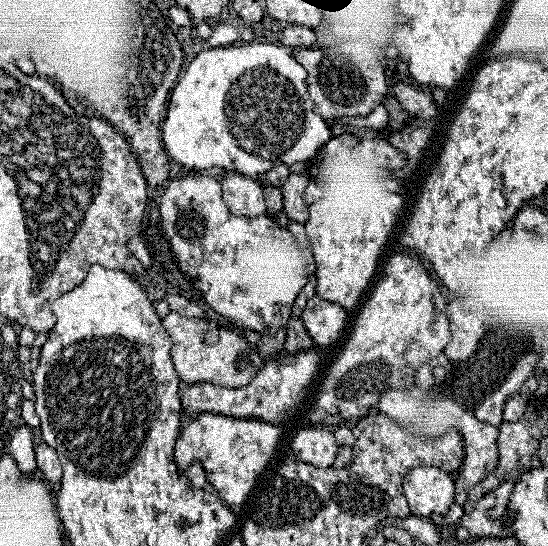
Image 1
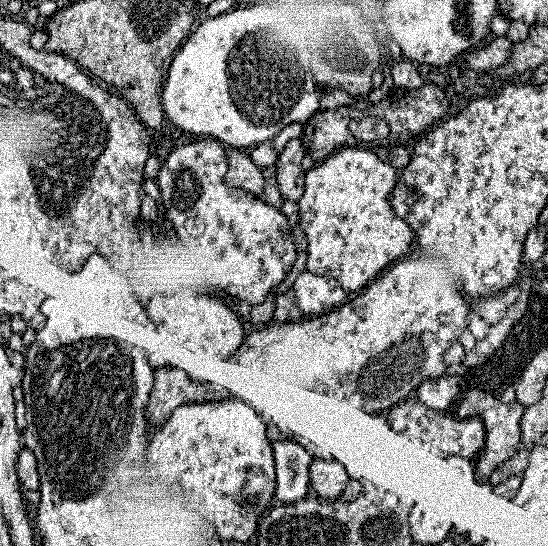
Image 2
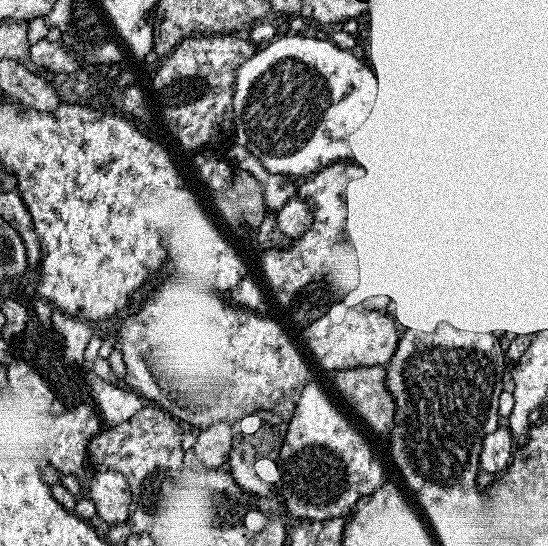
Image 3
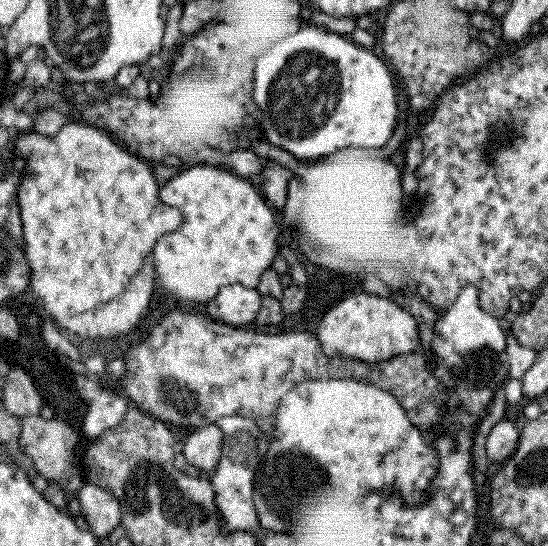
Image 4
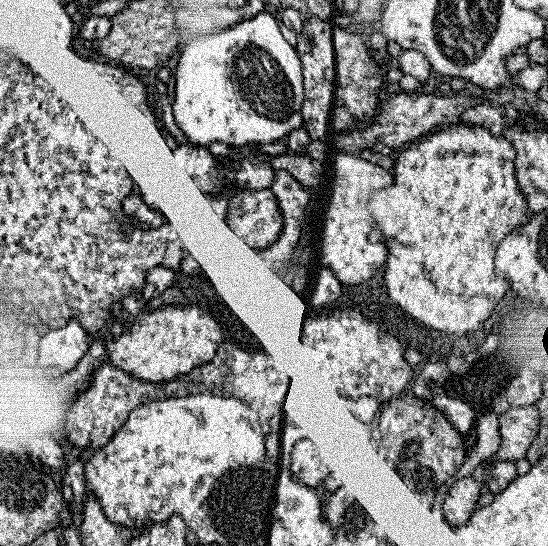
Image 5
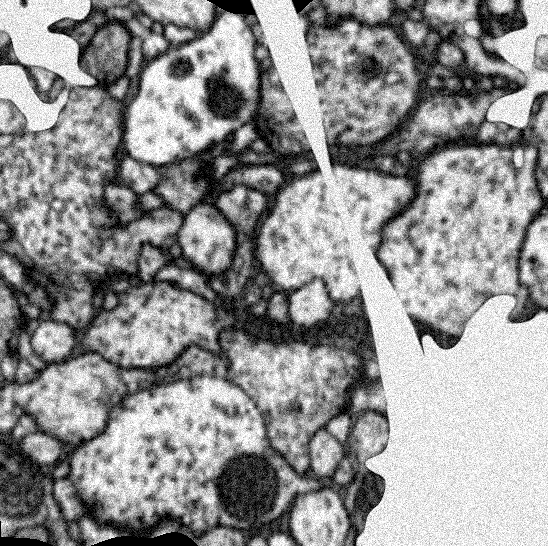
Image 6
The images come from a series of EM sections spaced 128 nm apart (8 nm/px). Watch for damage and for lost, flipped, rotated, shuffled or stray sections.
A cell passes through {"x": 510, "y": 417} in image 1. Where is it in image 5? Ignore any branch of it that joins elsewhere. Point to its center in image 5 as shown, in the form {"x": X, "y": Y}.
{"x": 524, "y": 390}

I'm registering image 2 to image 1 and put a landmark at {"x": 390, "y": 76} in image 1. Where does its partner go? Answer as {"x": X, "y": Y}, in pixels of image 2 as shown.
{"x": 378, "y": 47}

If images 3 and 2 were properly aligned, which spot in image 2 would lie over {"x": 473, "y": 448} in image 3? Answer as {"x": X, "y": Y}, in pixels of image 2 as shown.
{"x": 53, "y": 461}

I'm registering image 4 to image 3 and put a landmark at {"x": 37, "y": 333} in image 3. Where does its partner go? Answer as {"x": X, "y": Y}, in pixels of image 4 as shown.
{"x": 30, "y": 337}

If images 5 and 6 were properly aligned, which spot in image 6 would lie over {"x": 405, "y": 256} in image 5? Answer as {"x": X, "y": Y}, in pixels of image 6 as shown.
{"x": 419, "y": 266}

